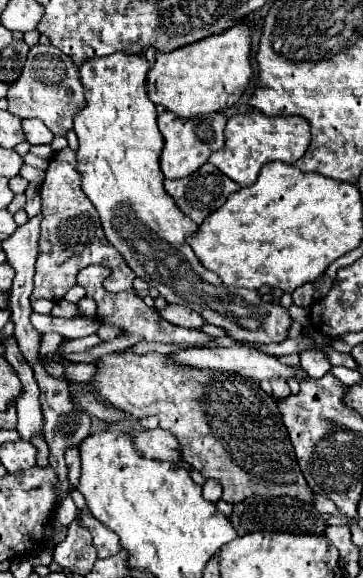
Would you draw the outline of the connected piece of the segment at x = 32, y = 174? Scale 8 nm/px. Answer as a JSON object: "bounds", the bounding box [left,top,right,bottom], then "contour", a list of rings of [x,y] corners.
{"bounds":[19,164,46,183],"contour":[[[23,164],[19,174],[29,182],[40,183],[44,180],[46,172]]]}

